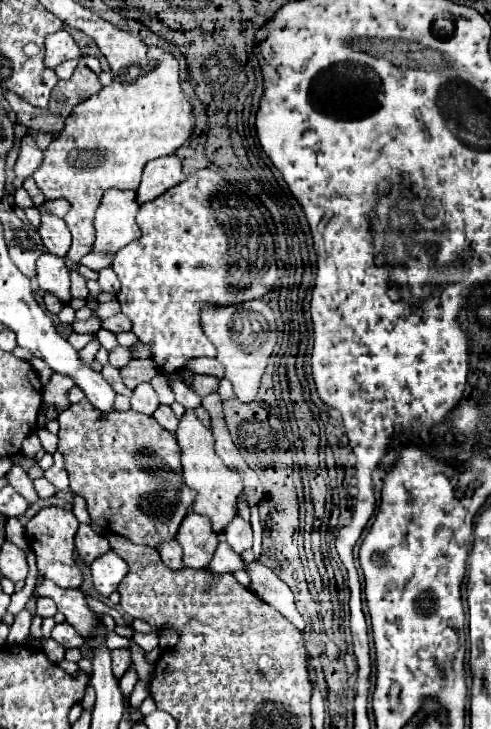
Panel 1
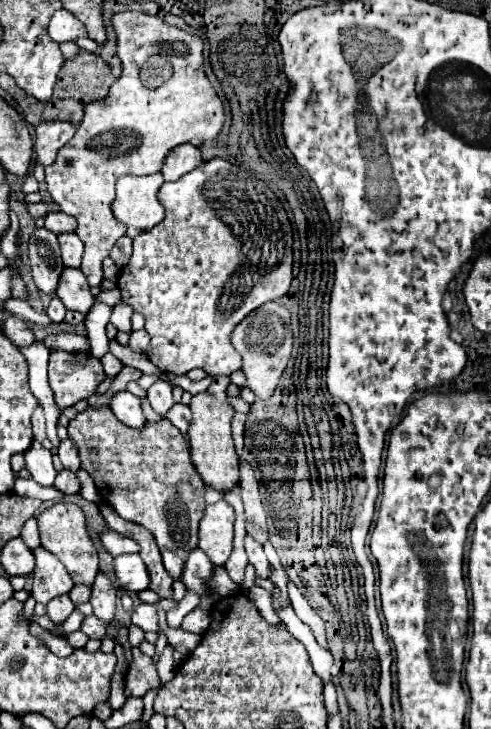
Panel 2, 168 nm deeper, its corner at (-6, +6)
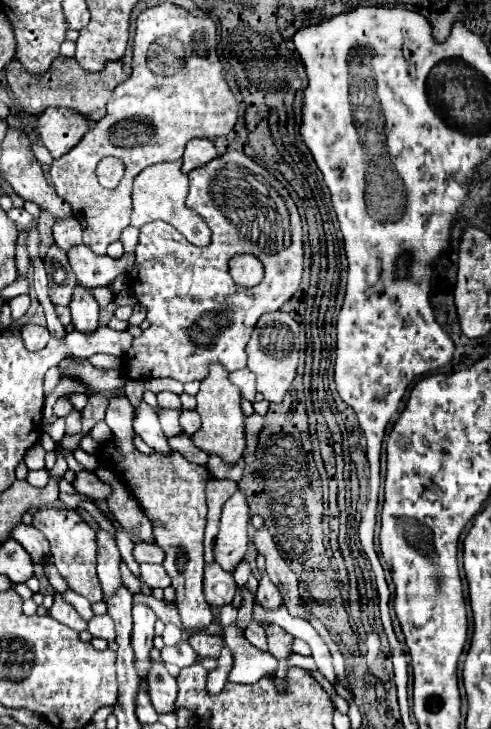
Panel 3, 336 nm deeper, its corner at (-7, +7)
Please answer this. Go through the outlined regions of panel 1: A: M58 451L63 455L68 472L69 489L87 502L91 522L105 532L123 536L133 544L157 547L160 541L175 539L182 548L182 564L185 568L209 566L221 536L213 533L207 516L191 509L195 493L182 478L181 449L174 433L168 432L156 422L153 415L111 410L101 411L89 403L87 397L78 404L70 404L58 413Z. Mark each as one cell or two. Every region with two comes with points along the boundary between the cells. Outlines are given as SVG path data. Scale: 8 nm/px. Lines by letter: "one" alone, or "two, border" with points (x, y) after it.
A: two, border (190, 509), (178, 525), (174, 538)

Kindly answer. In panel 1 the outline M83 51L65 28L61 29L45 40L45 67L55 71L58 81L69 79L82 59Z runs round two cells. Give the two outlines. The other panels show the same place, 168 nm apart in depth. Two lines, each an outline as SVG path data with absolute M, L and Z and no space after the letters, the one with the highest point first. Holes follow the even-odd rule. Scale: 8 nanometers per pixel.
M64 29L47 36L45 40L44 64L50 70L55 70L59 64L67 60L81 60L84 52L73 37Z
M72 59L59 64L54 70L58 81L69 79L73 75L73 71L75 71L79 62L80 60L78 59Z

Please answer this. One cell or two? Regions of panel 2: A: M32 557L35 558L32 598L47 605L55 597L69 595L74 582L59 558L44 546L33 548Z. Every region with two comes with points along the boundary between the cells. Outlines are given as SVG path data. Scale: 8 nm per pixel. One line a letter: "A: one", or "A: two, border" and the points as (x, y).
A: one

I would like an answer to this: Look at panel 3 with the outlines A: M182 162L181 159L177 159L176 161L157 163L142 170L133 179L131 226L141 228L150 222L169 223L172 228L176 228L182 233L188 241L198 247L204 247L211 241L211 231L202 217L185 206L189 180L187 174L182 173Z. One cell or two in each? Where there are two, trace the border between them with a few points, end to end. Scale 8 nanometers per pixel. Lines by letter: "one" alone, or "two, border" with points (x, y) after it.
A: one

